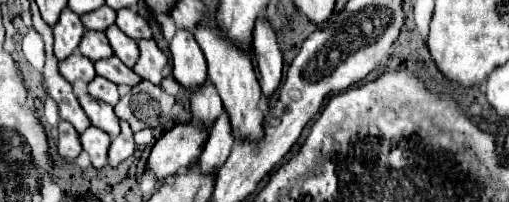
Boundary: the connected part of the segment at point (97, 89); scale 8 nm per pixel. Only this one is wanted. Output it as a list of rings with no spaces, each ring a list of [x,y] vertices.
[[[96,76],[90,84],[88,84],[88,94],[94,96],[96,100],[102,100],[110,106],[114,106],[118,100],[120,100],[120,94],[118,94],[118,86],[102,76]]]

